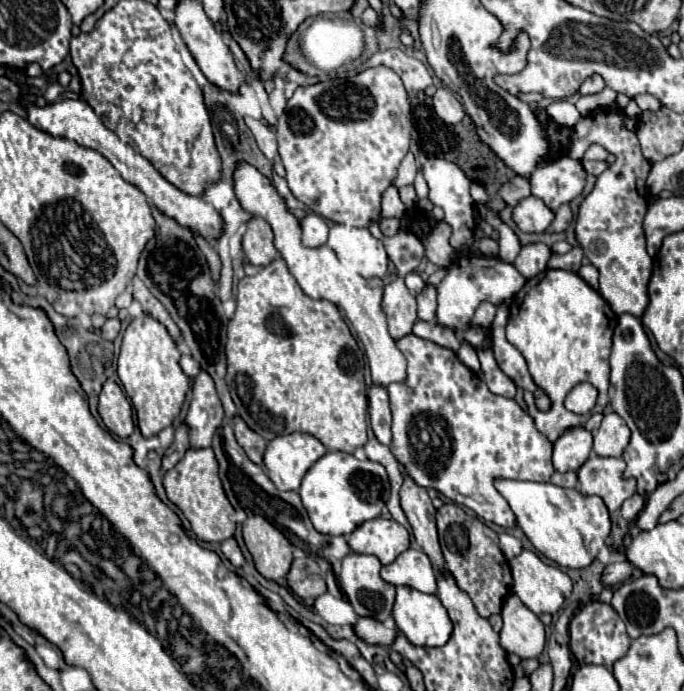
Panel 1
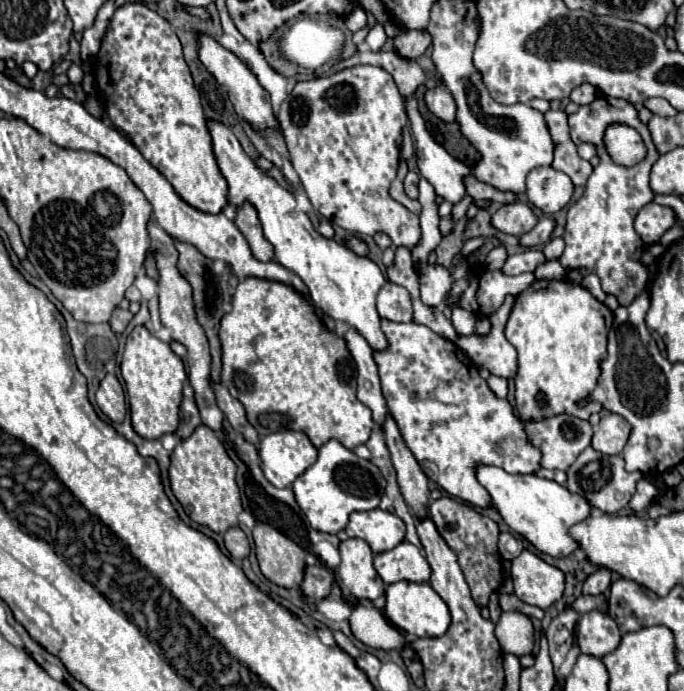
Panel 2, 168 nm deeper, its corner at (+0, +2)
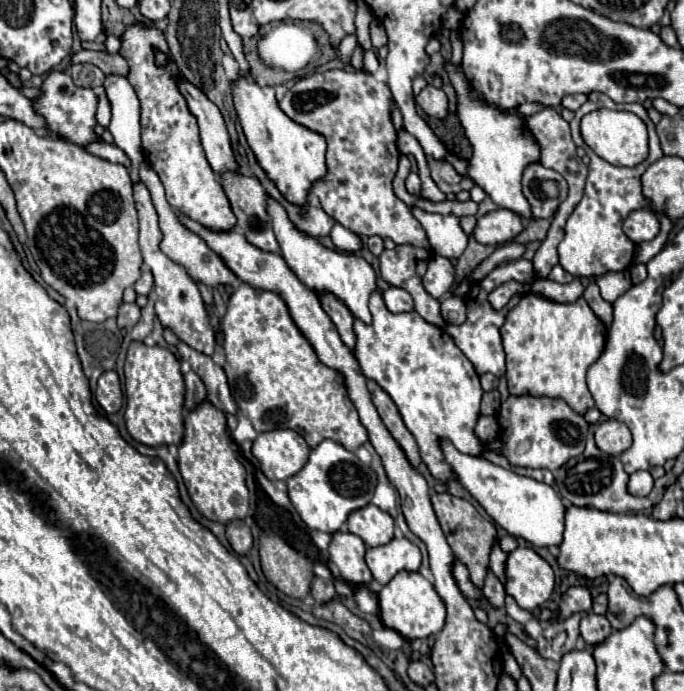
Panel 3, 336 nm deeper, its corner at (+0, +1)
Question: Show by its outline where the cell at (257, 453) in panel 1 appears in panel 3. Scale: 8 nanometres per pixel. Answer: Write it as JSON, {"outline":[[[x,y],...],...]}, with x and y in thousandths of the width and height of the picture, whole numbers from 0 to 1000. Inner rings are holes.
{"outline":[[[268,493],[259,496],[259,508],[262,508],[265,520],[273,522],[279,528],[279,534],[297,548],[306,580],[329,598],[346,598],[346,586],[335,569],[335,557],[332,557],[332,546],[329,546],[326,534],[306,514],[279,505]]]}

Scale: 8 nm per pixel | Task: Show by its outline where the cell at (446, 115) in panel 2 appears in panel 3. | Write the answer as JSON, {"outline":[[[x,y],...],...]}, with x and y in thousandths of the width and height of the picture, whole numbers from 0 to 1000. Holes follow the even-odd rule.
{"outline":[[[624,123],[610,140],[607,149],[618,158],[621,166],[627,169],[642,169],[648,172],[654,166],[654,137],[648,135],[648,129],[639,129],[633,123]]]}

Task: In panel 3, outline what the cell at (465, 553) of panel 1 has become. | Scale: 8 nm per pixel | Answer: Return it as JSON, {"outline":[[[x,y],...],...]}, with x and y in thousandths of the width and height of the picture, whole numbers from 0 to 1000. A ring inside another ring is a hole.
{"outline":[[[630,711],[630,728],[633,728],[633,737],[636,737],[639,751],[645,757],[645,766],[651,771],[651,777],[654,777],[654,786],[662,795],[662,803],[674,815],[683,818],[683,823],[689,829],[689,841],[697,849],[706,849],[706,838],[712,832],[712,818],[715,818],[715,800],[718,800],[718,792],[721,792],[724,777],[727,777],[724,760],[709,754],[706,745],[686,725],[662,719],[659,713]]]}

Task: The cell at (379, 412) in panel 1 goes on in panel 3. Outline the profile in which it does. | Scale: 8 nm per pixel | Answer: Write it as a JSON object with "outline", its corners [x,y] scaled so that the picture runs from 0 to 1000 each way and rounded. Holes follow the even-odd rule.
{"outline":[[[461,421],[461,427],[466,430],[469,444],[475,447],[475,453],[478,453],[478,456],[484,459],[484,465],[490,467],[490,473],[493,473],[493,479],[496,479],[501,496],[504,496],[510,505],[516,505],[516,502],[519,502],[519,485],[516,485],[516,476],[513,476],[513,470],[516,470],[516,456],[513,456],[513,450],[507,447],[507,441],[504,441],[496,430],[490,430],[487,424],[481,424],[481,421],[469,421],[469,424]]]}

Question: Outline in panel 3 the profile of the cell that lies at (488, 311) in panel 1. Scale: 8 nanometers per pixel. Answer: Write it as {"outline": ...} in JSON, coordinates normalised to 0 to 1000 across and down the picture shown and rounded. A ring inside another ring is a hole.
{"outline":[[[659,427],[645,438],[645,459],[651,462],[651,467],[662,467],[662,470],[674,470],[683,456],[680,456],[680,438],[677,433]]]}

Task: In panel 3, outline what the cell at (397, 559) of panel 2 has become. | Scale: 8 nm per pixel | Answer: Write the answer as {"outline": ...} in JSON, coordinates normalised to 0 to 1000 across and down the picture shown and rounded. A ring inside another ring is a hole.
{"outline":[[[572,780],[566,789],[539,792],[534,812],[554,847],[566,847],[583,826],[613,826],[615,797],[598,780]]]}

